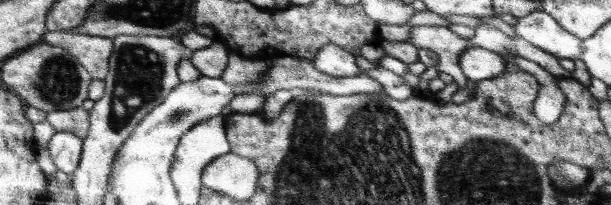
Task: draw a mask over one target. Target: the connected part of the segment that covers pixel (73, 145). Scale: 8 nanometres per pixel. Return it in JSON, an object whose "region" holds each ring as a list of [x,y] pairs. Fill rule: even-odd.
{"region":[[[58,132],[48,148],[59,169],[73,176],[83,160],[85,139],[71,132]]]}

